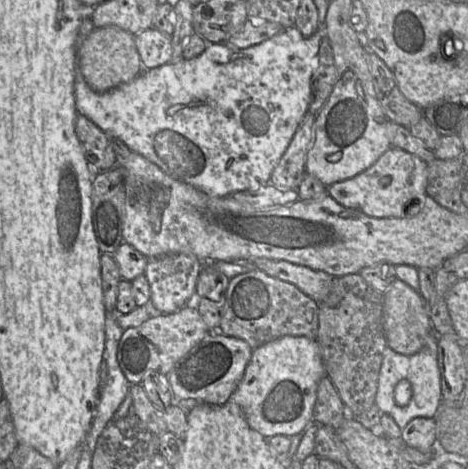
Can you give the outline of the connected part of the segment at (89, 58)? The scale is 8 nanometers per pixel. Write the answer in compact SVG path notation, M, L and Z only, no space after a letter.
M115 26L94 28L86 37L78 36L76 67L94 91L104 93L112 90L131 82L143 71L134 37Z

